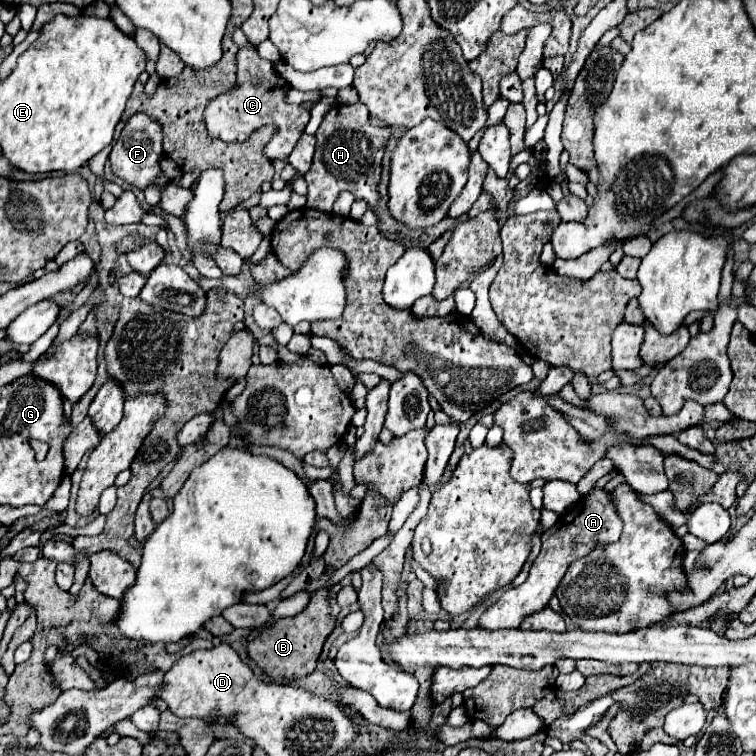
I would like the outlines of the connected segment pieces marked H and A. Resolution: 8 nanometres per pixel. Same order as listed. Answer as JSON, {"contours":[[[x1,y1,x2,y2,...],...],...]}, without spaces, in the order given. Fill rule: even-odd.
{"contours":[[[337,103,329,109,325,115,317,135,317,147,315,147,315,157,311,169,303,175,309,191,307,191,307,207,309,209,319,209,319,211,331,211,335,199,339,197,341,191,349,191,355,195,355,199,365,199,371,207,377,207,381,201,381,195,377,191,379,181,381,181,381,159,387,147,387,141,391,137,391,127,375,127,369,123,369,111,363,103,355,105,345,105]],[[603,487,591,489,591,493,585,495,551,529,541,533,541,553,533,561,533,565,529,569,527,581,521,583,519,587,507,589,501,595,501,599,495,605,491,605,481,615,479,627,483,627,483,629,511,629,511,627,519,627,519,623,523,621,525,615,541,611,543,607,547,607,547,603,553,597,559,581,563,579,567,567,573,561,589,555,597,545,607,545,607,543,617,541,619,535,621,535,621,527,623,527,623,521,621,521,617,509,615,509,613,495,609,491,605,491]]]}

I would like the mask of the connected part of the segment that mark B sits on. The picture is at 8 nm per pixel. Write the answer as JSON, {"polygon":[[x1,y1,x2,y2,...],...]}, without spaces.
{"polygon":[[327,587,313,591,309,605,299,615,279,619,271,629,267,629,265,633,261,633,257,639,253,639,249,643,249,647,247,647,249,655,265,671,265,675,271,677,271,681,279,681,279,679,287,679,287,677,301,679,301,677,313,673,319,653,323,649,323,643,335,627,335,619,329,615,327,595,329,595]]}

